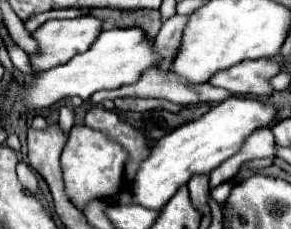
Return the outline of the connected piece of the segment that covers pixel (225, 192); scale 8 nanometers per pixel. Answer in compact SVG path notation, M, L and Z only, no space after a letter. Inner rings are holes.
M225 182L225 184L217 186L217 188L213 188L213 190L211 190L213 200L215 200L215 202L219 202L219 204L221 204L221 202L227 202L231 188L233 188L233 184L231 184L231 182Z

